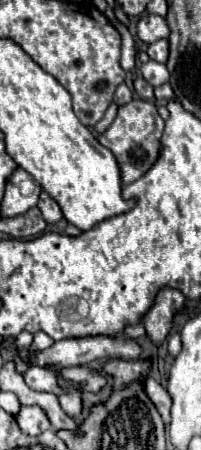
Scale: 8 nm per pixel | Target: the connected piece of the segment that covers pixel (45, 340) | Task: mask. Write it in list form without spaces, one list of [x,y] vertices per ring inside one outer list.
[[[39,331],[34,335],[34,340],[30,345],[30,350],[43,350],[50,347],[54,343],[54,340],[50,338],[46,333]]]

